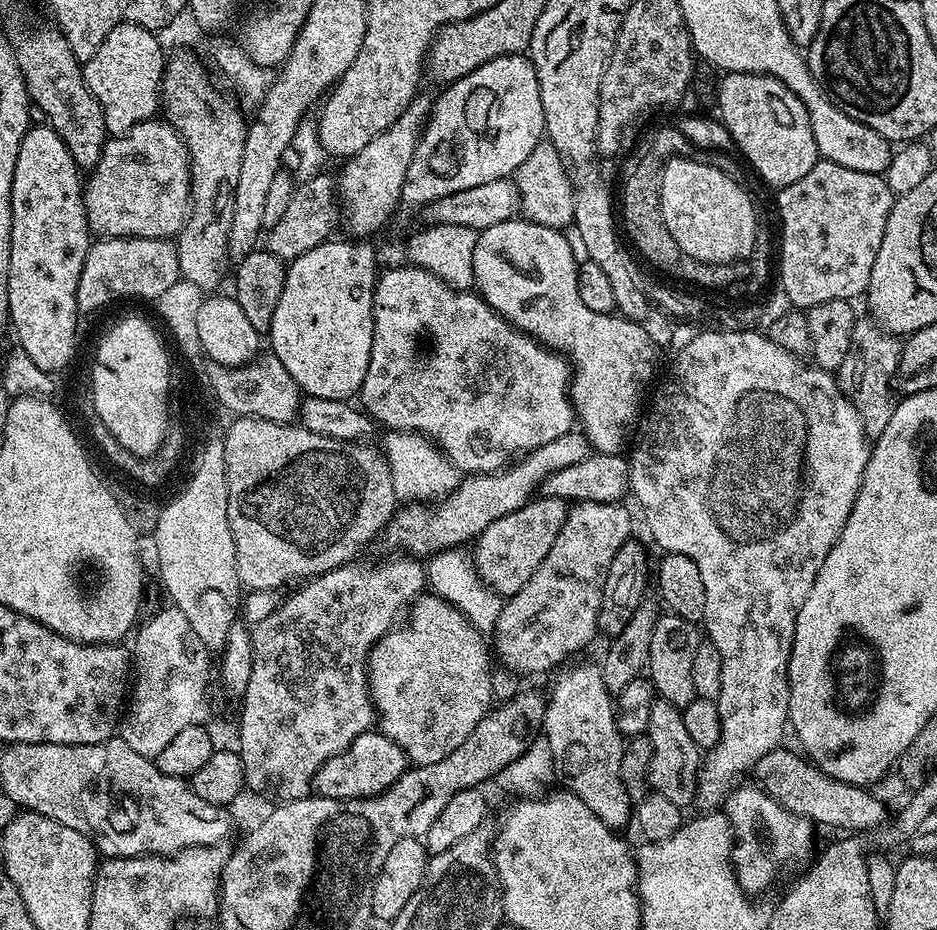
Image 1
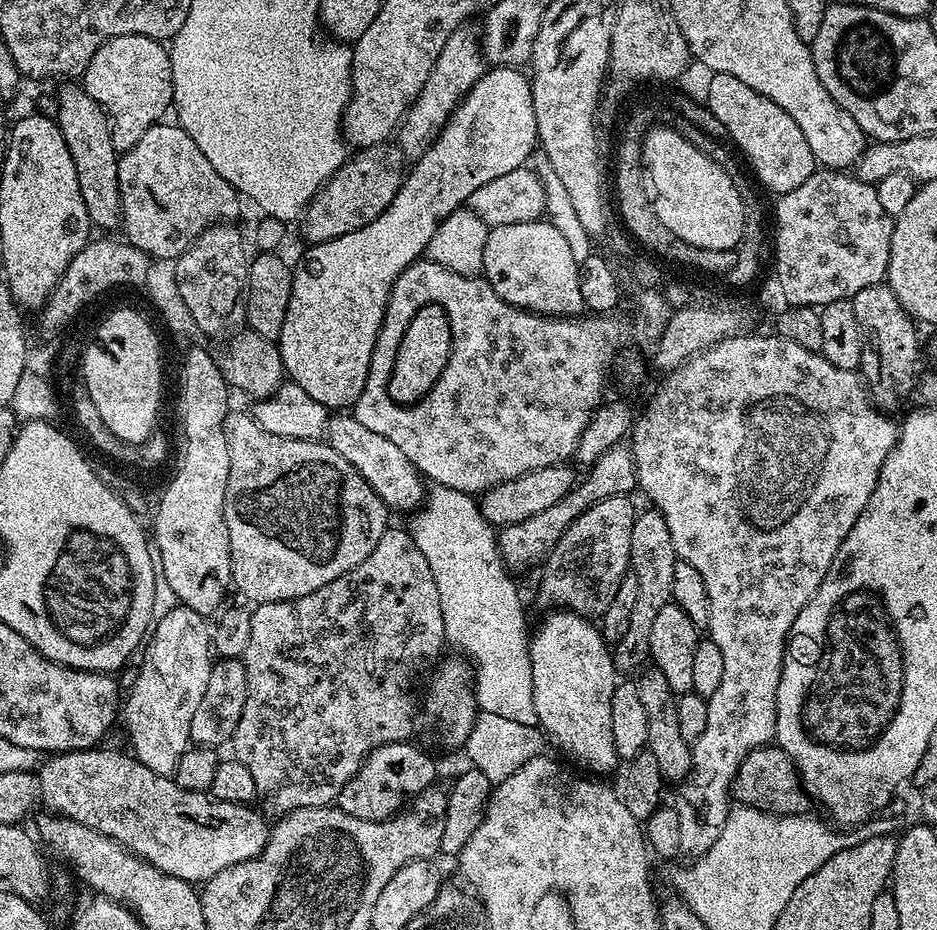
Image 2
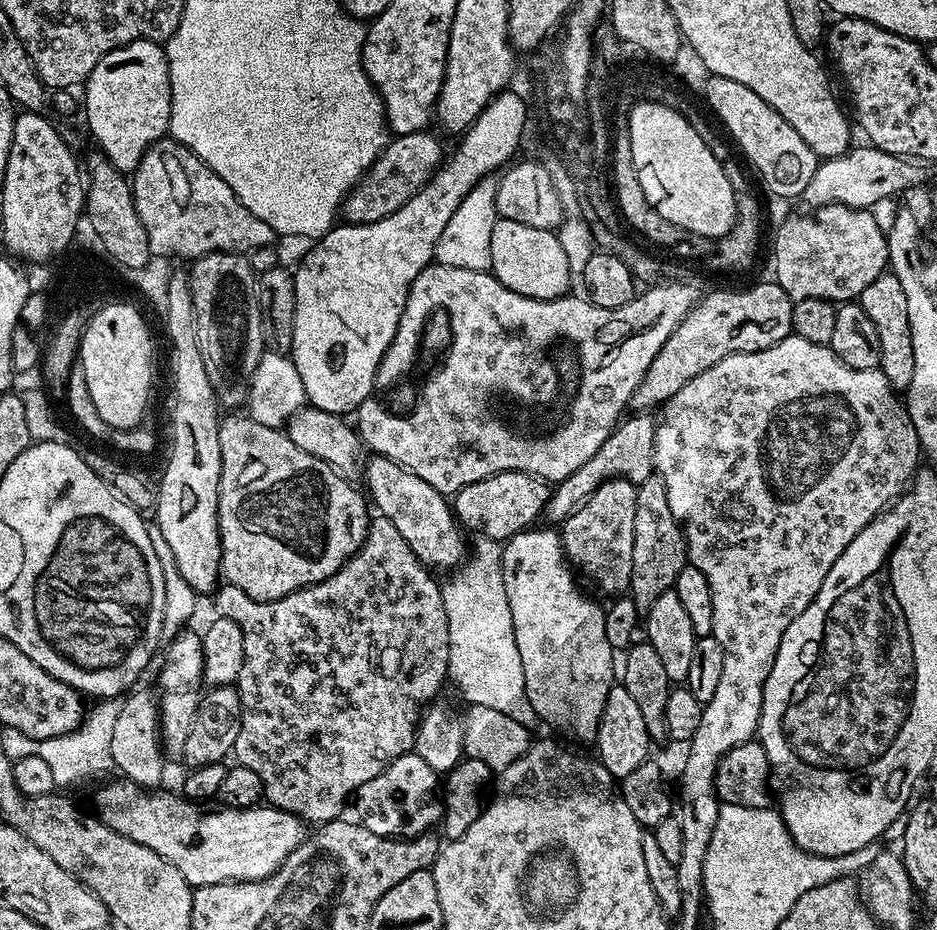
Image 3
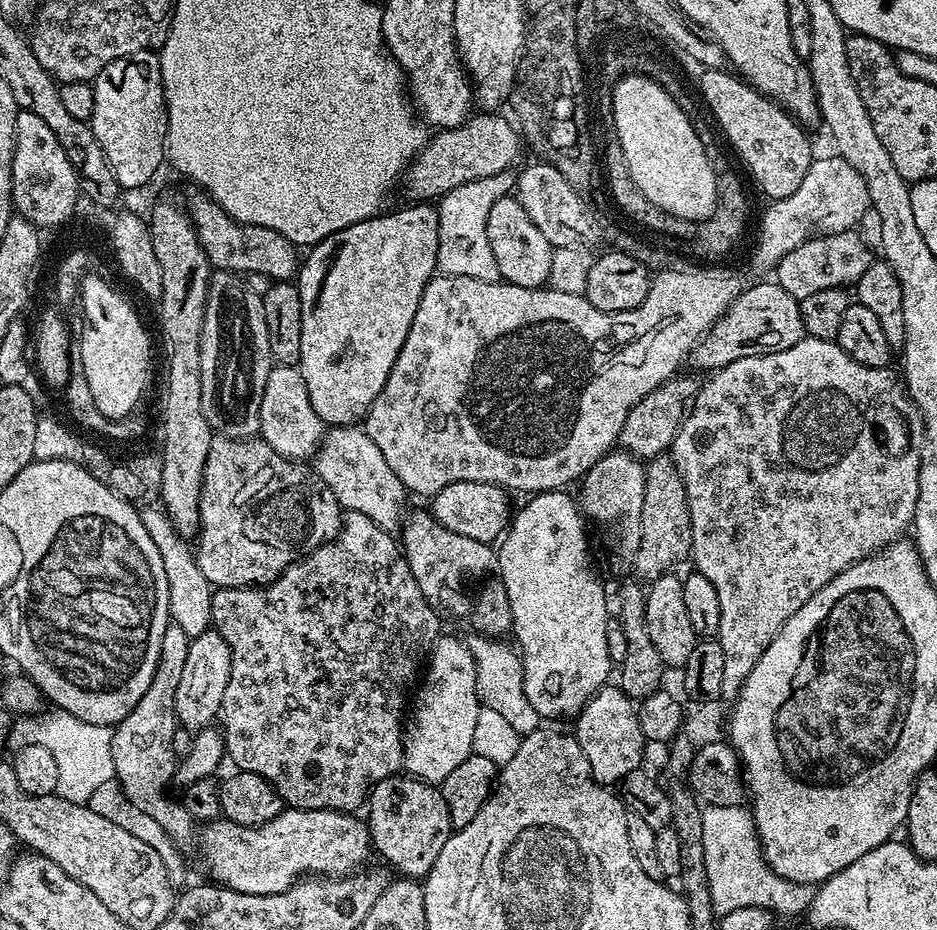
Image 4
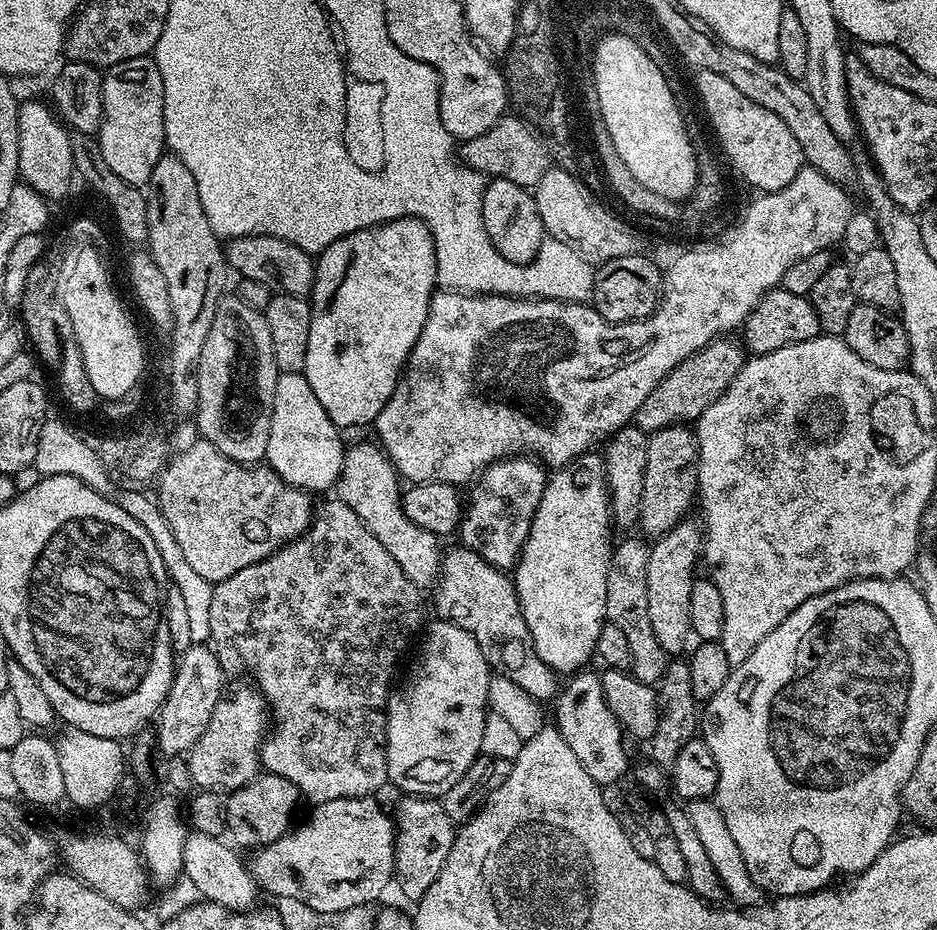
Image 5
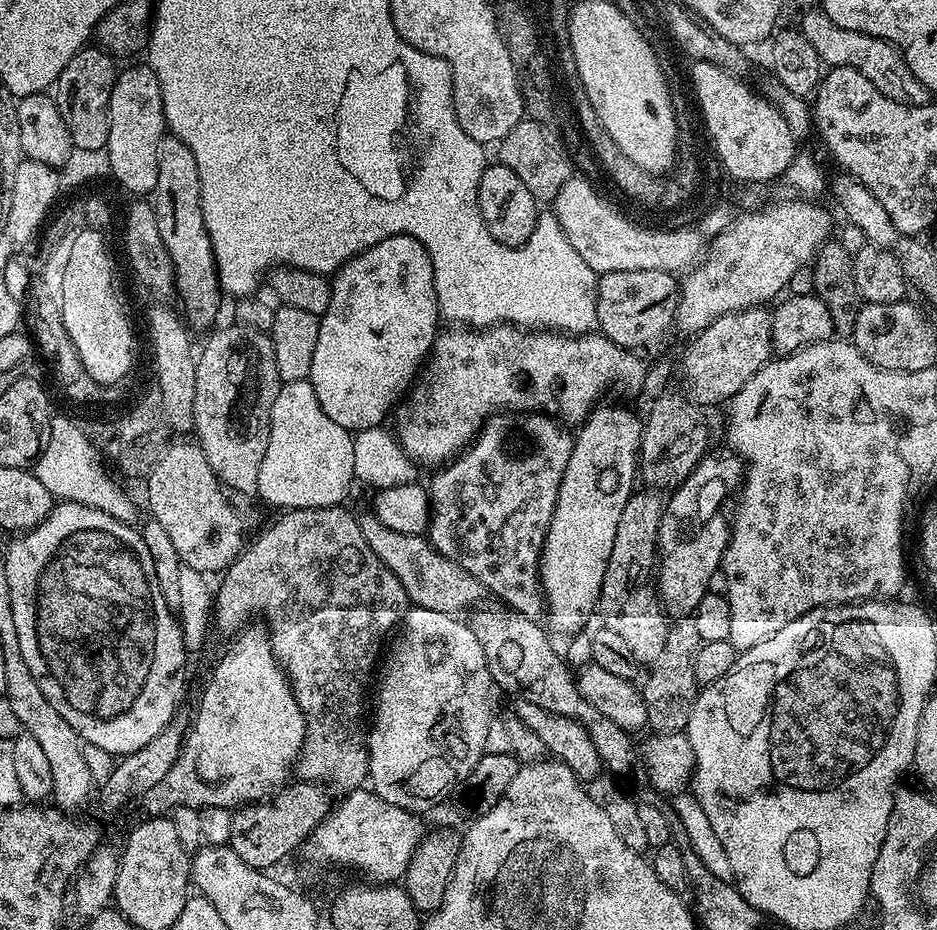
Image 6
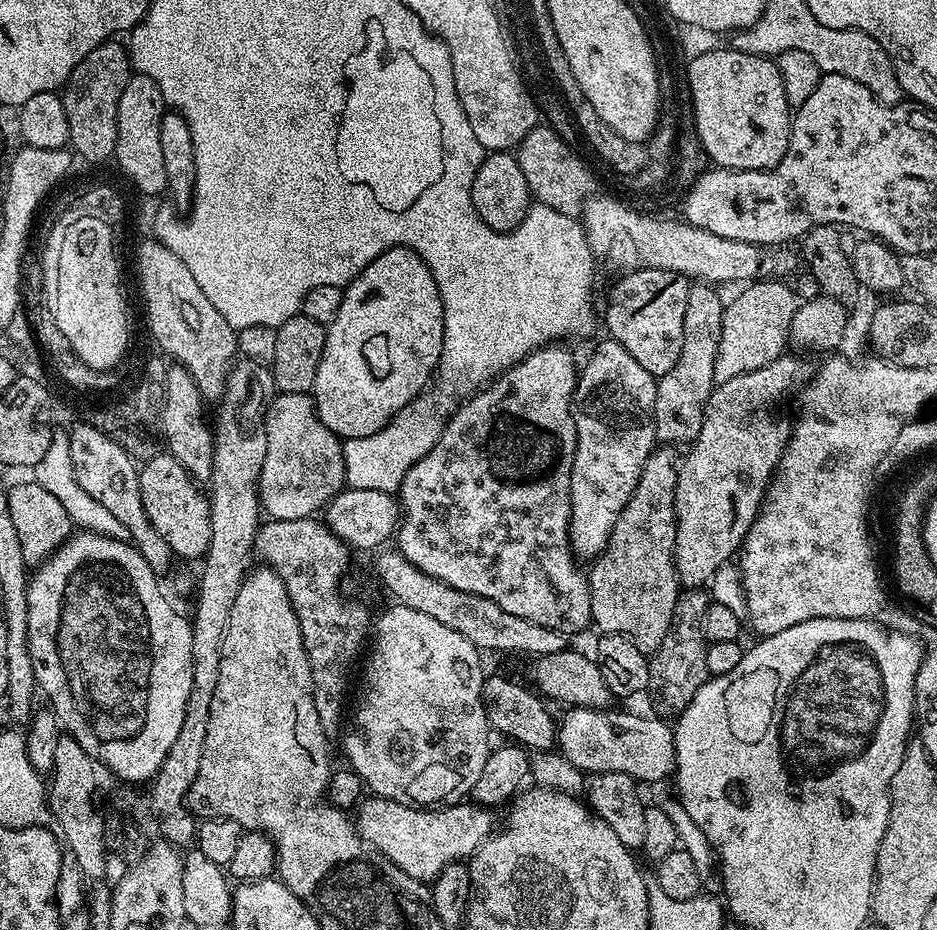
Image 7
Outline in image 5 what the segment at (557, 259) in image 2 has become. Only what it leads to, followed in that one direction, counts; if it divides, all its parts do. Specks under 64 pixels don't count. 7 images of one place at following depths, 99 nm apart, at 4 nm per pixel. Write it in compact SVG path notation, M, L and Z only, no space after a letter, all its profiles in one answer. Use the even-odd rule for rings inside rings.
M488 180L482 194L482 222L486 226L486 234L490 234L490 242L494 242L494 250L515 264L528 264L545 247L546 233L535 195L509 180Z

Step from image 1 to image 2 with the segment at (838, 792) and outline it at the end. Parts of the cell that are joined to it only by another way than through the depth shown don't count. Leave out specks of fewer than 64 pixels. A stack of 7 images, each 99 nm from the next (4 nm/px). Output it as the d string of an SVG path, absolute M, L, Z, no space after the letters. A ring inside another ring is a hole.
M779 746L750 750L732 779L731 799L745 808L771 812L774 816L799 816L809 811L810 797L800 783L800 774Z

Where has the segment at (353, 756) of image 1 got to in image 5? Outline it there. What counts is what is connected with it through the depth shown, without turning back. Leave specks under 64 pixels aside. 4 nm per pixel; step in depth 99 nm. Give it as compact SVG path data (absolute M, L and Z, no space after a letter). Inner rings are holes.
M405 795L404 800L396 804L394 811L394 827L396 830L396 870L395 883L400 883L400 892L411 902L418 902L434 886L434 878L442 874L442 866L446 862L446 854L450 854L450 846L454 842L457 825L446 818L446 810L439 799L427 796Z

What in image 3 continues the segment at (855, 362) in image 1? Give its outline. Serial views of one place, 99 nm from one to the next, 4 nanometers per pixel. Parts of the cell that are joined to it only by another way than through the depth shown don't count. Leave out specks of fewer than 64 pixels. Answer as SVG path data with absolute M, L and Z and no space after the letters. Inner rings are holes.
M885 270L858 297L866 318L874 324L876 346L880 349L880 371L886 374L894 390L907 390L910 378L914 378L914 342L910 338L910 314L906 314L906 294L902 294L902 282L892 271Z

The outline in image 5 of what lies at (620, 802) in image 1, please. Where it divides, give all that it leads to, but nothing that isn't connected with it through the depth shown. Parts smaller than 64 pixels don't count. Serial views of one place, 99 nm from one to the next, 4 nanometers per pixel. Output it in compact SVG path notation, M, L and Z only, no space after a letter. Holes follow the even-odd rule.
M599 451L586 452L549 475L542 502L538 502L538 510L532 519L530 534L520 551L520 559L516 561L514 583L534 650L538 658L557 674L575 674L587 665L584 663L588 659L593 659L598 630L602 630L606 622L606 574L614 547L612 528L608 481L604 478L604 458Z

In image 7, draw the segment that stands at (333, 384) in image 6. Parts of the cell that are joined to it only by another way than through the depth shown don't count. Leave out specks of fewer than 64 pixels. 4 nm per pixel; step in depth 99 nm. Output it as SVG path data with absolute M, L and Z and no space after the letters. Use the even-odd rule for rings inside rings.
M412 248L386 250L347 284L342 306L338 306L338 318L327 325L322 362L318 362L318 378L314 378L310 393L321 422L344 440L366 438L366 434L382 430L382 426L429 387L442 353L444 303L432 271Z

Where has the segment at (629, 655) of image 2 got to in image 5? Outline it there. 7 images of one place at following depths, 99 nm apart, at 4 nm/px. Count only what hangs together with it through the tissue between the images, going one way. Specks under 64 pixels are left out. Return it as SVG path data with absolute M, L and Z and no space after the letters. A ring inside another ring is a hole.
M672 424L651 433L646 450L646 470L642 478L642 502L639 527L644 527L645 537L659 538L681 523L697 499L696 486L696 438L691 427Z

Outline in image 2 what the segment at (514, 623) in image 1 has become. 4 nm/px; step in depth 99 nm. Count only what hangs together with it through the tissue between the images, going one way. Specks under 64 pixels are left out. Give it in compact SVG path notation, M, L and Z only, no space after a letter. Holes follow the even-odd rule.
M611 496L590 506L558 538L542 564L540 600L545 609L573 612L585 618L603 616L618 586L630 572L630 530L634 530L637 514L630 501L628 496Z

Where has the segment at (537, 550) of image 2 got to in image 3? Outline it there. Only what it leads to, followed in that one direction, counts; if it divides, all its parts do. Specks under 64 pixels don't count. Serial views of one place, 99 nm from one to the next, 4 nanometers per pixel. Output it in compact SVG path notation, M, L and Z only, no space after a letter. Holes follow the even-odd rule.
M632 414L621 419L610 438L602 442L602 450L598 450L598 454L594 454L594 458L590 458L586 466L578 466L578 470L574 470L570 478L559 481L551 489L548 505L542 513L543 519L552 526L563 525L576 509L581 508L591 498L594 490L598 490L598 486L602 486L608 480L629 480L637 486L649 480L654 475L652 458L656 426L657 421L648 414Z

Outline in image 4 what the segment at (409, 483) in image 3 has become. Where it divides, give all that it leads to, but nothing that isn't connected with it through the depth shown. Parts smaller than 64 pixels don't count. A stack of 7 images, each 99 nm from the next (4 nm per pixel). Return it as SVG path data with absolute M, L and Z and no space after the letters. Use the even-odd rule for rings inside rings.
M431 511L416 512L407 517L402 524L402 551L410 566L410 574L414 574L414 582L418 582L418 590L430 602L430 606L441 617L449 616L452 620L461 620L469 624L476 634L489 638L504 638L512 631L512 615L510 614L510 598L506 598L506 582L502 582L502 566L497 549L492 544L483 544L474 538L466 538L466 534L454 534L437 522Z

